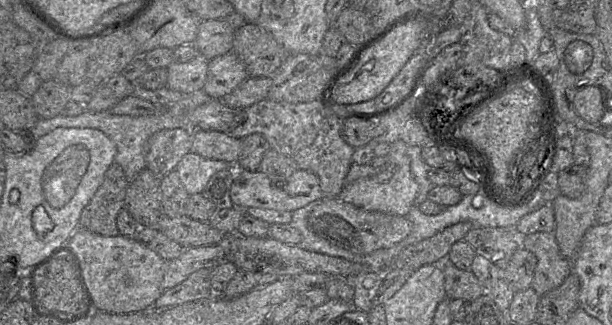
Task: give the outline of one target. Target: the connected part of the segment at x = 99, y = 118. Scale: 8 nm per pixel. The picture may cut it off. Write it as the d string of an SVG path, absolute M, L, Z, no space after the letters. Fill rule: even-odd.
M199 91L192 94L184 94L183 97L173 105L165 106L165 110L160 114L150 116L115 115L109 111L93 112L85 110L82 114L77 116L58 115L50 119L39 118L32 128L31 134L34 136L34 139L37 139L58 127L94 128L102 131L115 142L117 147L115 162L122 167L128 184L130 184L136 179L138 174L146 168L146 155L149 150L150 137L165 129L187 127L187 114L210 100L214 99L211 99L204 91Z

